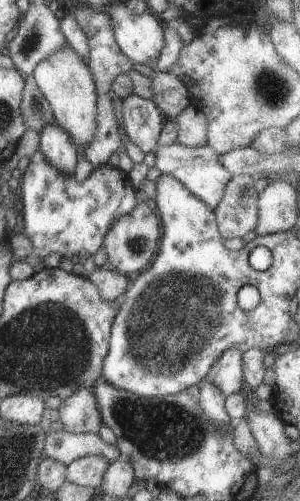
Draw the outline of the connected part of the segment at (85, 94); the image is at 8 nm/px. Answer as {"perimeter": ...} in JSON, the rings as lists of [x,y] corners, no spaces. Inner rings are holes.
{"perimeter":[[[60,48],[36,64],[34,78],[52,107],[55,122],[72,136],[80,149],[88,146],[96,134],[96,83],[92,71],[72,48]]]}

